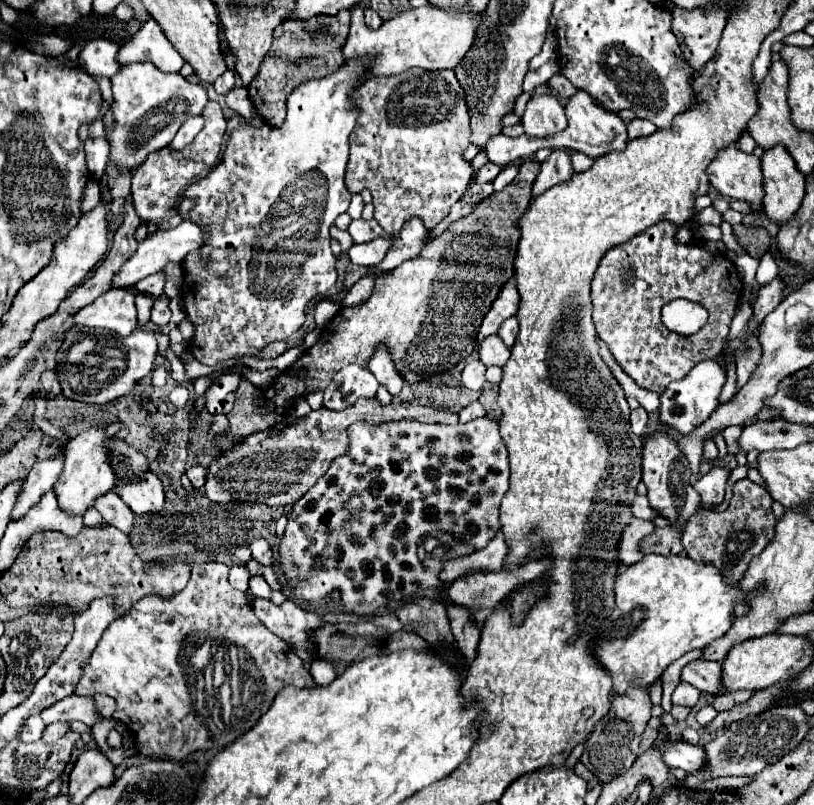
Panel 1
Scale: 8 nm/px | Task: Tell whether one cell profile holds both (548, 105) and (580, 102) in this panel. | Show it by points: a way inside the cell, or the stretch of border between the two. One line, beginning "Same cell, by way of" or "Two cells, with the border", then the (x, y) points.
Two cells, with the border (544, 140), (547, 137), (552, 137), (556, 134), (559, 134), (561, 131), (564, 131), (568, 127), (568, 121), (565, 115), (564, 102)

